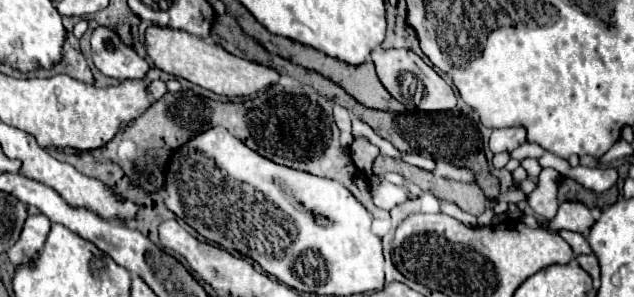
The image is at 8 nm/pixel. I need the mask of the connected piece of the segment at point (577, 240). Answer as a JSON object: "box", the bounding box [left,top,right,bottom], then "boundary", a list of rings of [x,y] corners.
{"box":[557,230,591,254],"boundary":[[[559,230],[557,234],[573,248],[575,254],[591,254],[591,246],[587,244],[587,240],[583,238],[583,235],[573,234],[573,232],[567,232],[567,230]]]}

